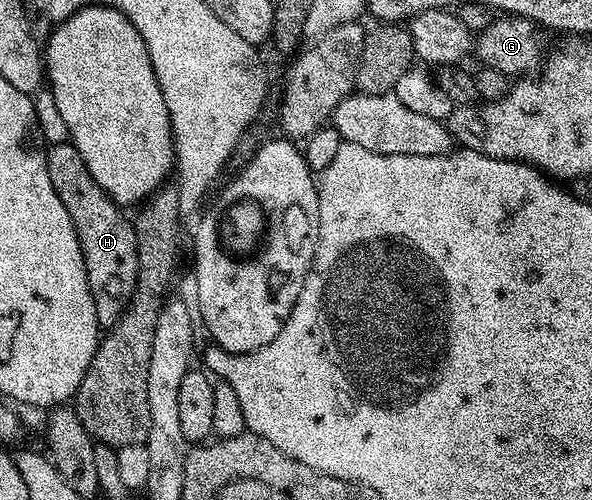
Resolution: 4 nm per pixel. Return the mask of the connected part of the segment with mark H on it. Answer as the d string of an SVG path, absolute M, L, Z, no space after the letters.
M72 142L52 143L45 150L45 163L47 176L51 176L51 184L59 200L63 200L71 224L75 224L75 236L79 236L97 321L112 324L124 314L137 283L137 237L130 215L125 215L128 213L112 196L95 184L95 176L87 172L87 164L83 164L83 156L79 156Z

